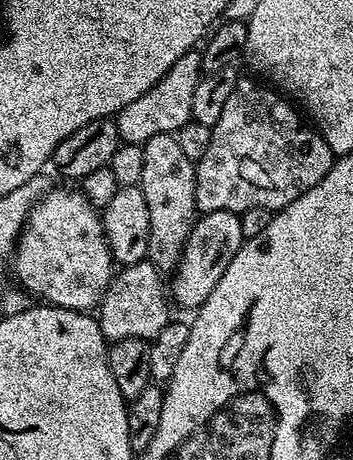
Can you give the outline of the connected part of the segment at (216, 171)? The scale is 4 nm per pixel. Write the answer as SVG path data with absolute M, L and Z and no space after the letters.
M240 78L236 82L220 114L220 122L210 130L212 142L208 142L208 151L204 158L196 161L194 173L199 213L241 214L244 210L252 210L252 206L271 210L283 208L300 198L300 194L312 190L334 165L334 151L303 119L299 109L273 87L254 80Z

